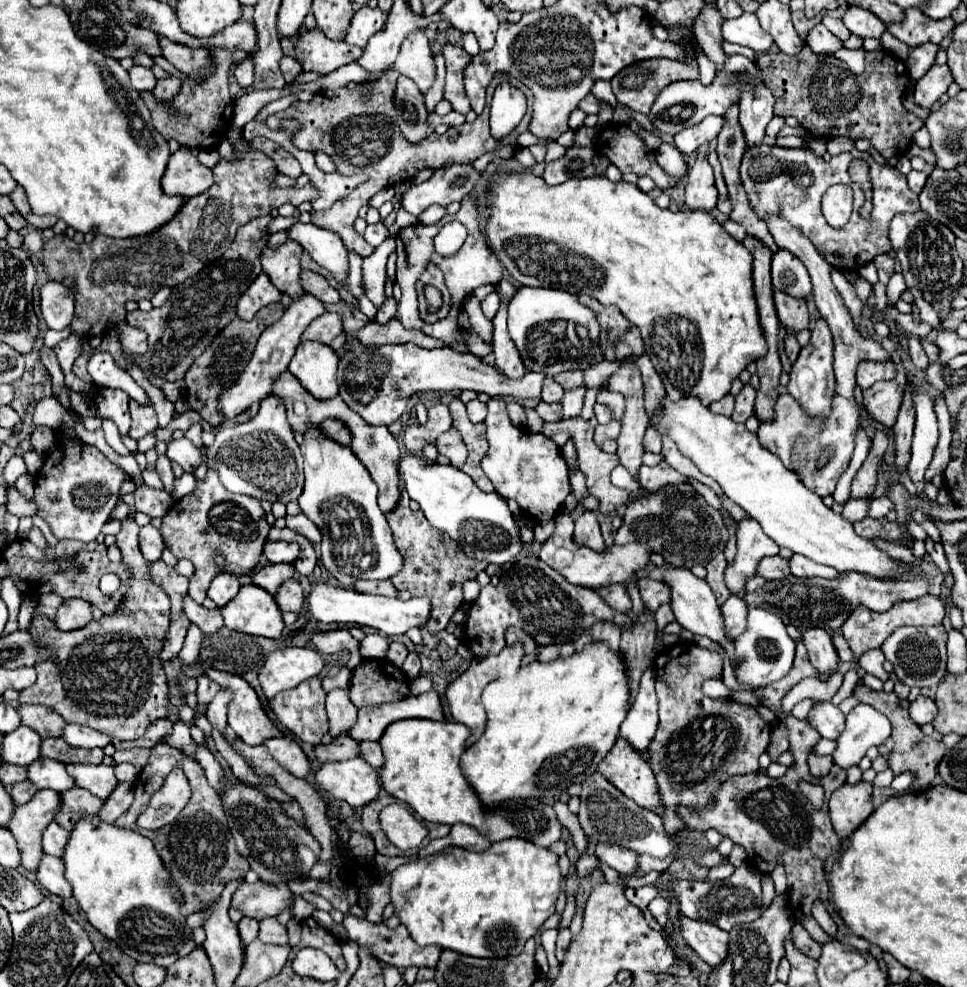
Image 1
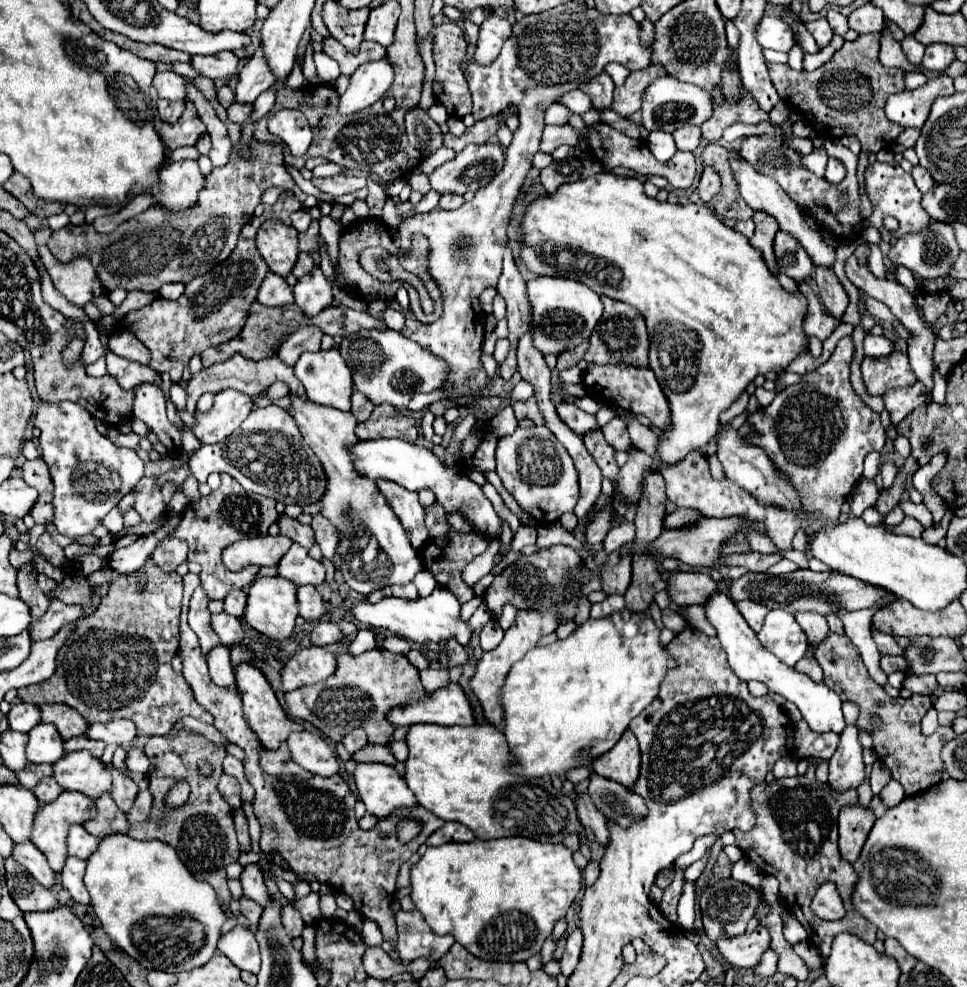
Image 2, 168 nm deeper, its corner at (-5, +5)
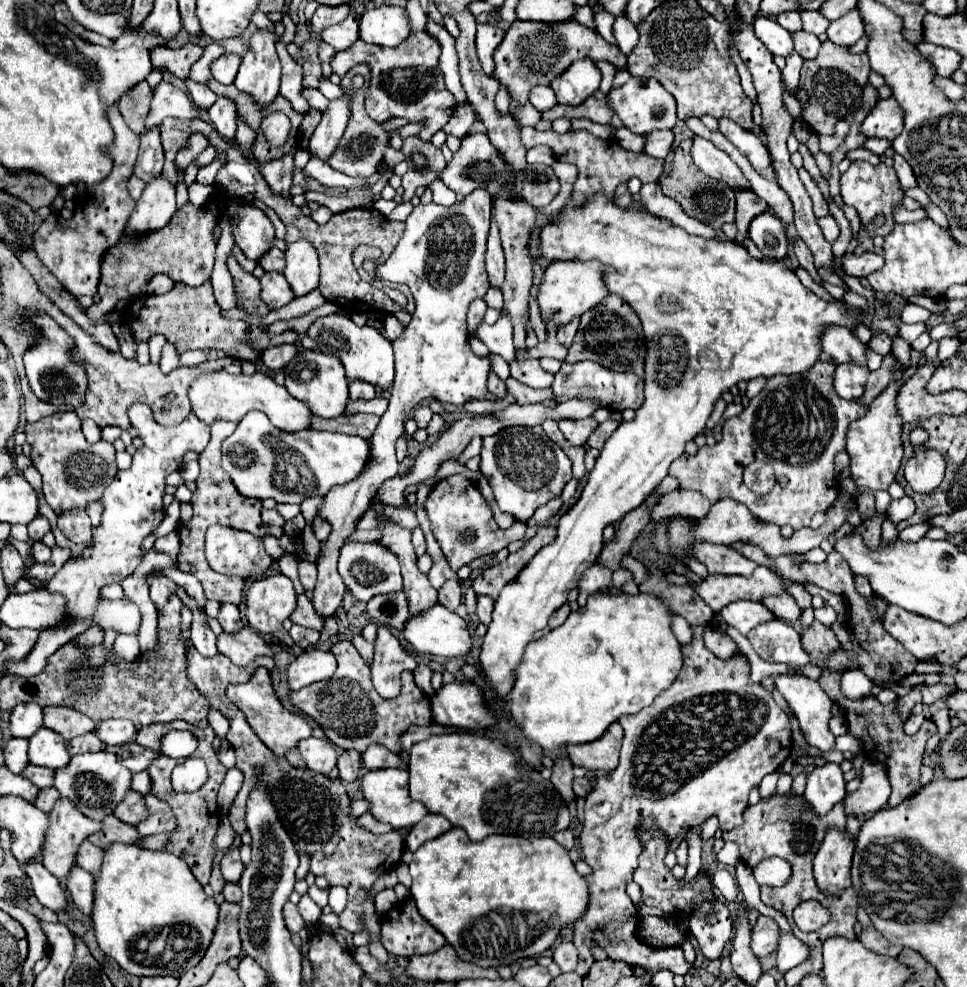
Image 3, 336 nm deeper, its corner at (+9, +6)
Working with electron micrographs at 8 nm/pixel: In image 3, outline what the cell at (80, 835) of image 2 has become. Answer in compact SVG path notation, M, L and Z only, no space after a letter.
M84 840L76 850L76 864L80 864L84 870L96 874L100 868L100 856L102 856L102 848Z

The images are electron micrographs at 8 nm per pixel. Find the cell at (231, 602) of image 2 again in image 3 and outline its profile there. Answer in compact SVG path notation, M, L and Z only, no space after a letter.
M222 604L220 612L218 612L218 622L226 632L236 632L236 630L244 628L242 618L240 618L240 610L236 604Z

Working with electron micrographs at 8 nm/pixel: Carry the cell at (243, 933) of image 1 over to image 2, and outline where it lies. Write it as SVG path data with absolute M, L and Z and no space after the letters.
M240 897L240 913L250 921L250 923L258 923L260 915L262 915L262 907L256 901L250 901L248 897Z

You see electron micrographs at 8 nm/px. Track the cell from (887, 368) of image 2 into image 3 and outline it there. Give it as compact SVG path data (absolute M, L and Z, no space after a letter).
M846 362L836 366L836 376L834 376L834 390L838 396L846 400L858 400L864 394L866 380L868 380L868 366L856 364L856 362Z

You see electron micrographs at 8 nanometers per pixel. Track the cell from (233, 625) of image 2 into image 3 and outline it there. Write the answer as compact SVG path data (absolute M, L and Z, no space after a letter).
M242 628L240 632L222 632L216 646L218 652L226 654L236 666L246 666L258 656L272 656L270 646L250 628Z

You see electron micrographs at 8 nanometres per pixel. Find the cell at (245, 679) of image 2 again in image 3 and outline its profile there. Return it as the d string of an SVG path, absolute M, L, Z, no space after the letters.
M256 668L256 672L248 678L248 682L244 684L230 684L228 690L226 690L226 696L228 700L232 700L246 716L250 728L256 732L256 736L276 754L276 756L284 756L284 752L288 748L296 748L298 740L302 738L308 738L312 734L312 728L310 724L298 716L298 714L292 714L288 710L282 708L280 700L276 698L274 690L272 690L272 684L270 684L270 676L268 676L268 670L266 668Z

